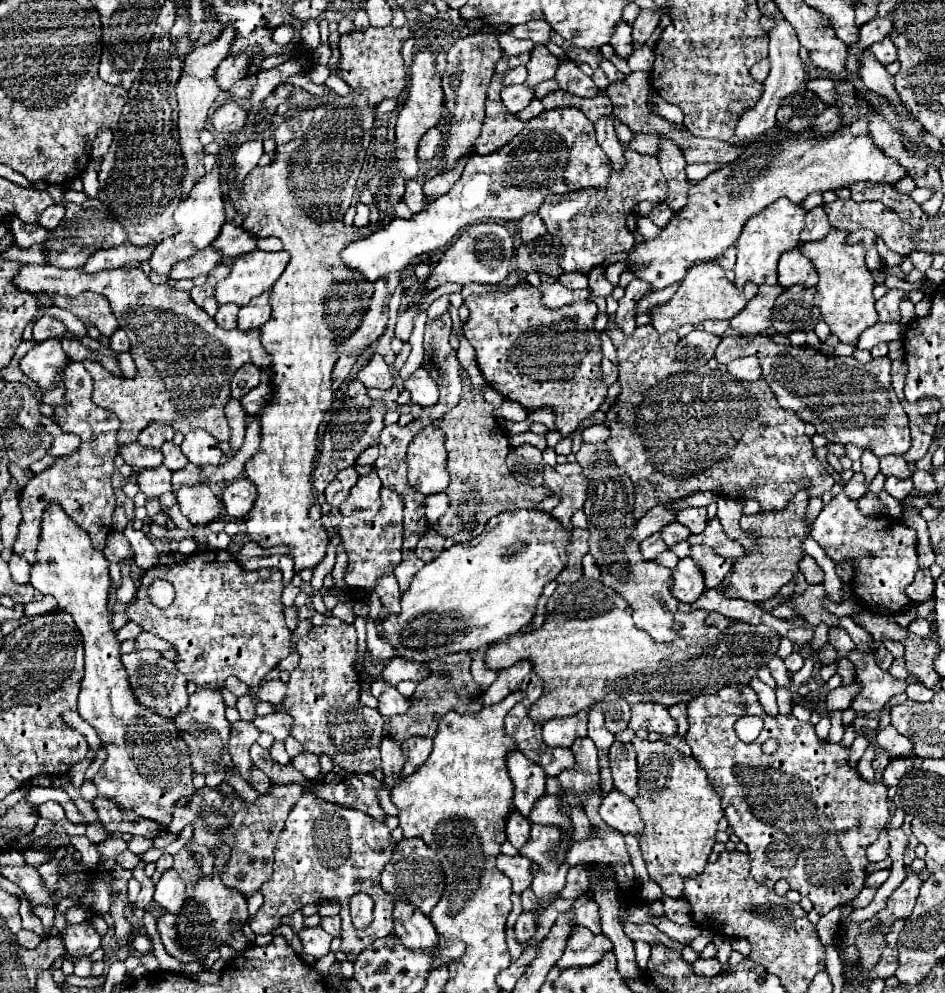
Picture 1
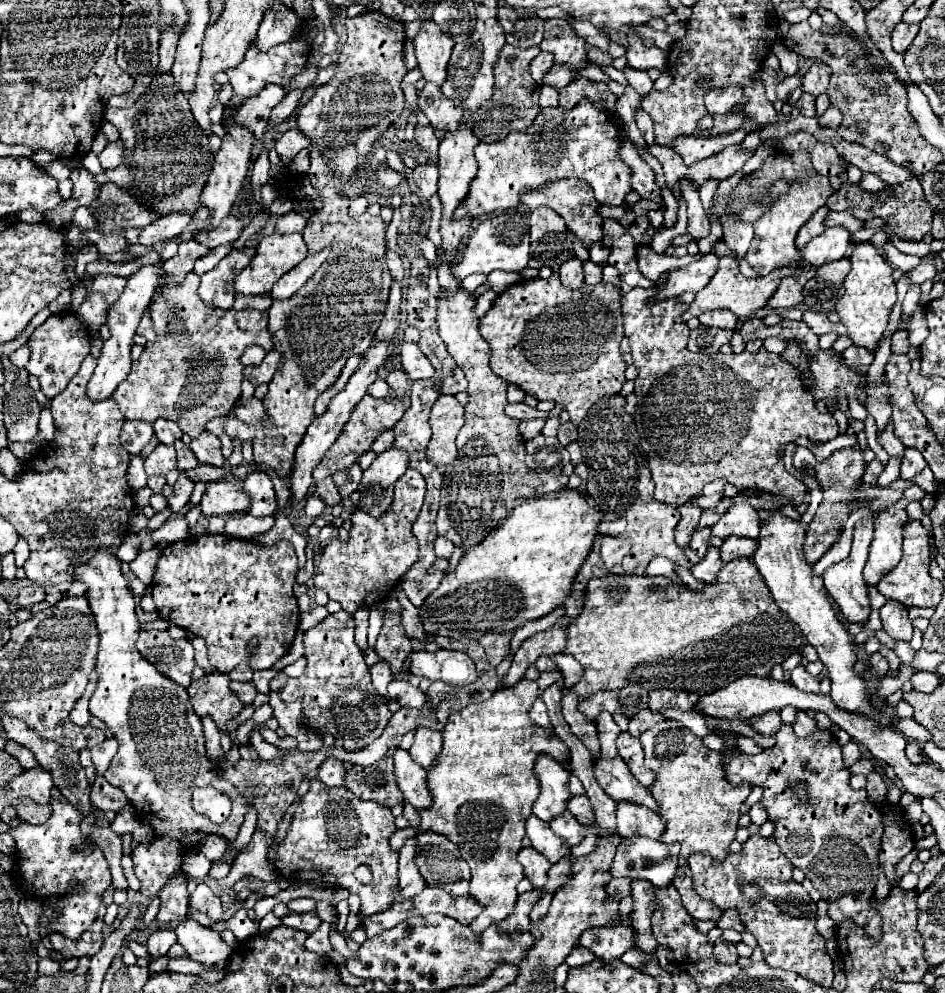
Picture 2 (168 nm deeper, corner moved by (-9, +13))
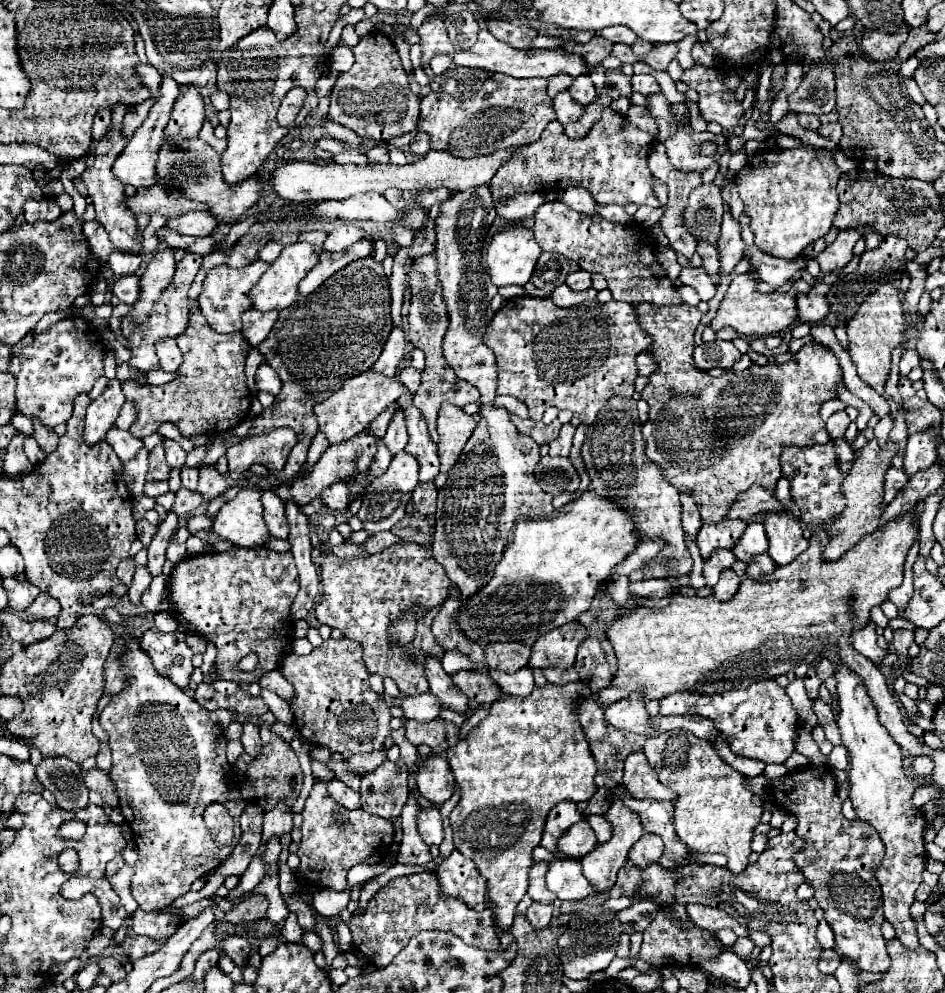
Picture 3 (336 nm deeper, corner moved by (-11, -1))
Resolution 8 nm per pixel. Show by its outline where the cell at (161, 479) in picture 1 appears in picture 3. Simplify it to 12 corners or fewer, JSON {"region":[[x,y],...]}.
{"region":[[164,448],[150,452],[146,480],[168,480],[170,470],[164,460]]}

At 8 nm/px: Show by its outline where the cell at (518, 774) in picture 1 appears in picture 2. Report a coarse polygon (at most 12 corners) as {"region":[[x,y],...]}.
{"region":[[540,756],[540,796],[534,816],[550,822],[572,796],[570,772],[550,756]]}

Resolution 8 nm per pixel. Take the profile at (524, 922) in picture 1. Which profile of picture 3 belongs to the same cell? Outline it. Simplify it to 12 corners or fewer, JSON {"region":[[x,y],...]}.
{"region":[[532,902],[526,918],[534,928],[546,928],[554,904]]}

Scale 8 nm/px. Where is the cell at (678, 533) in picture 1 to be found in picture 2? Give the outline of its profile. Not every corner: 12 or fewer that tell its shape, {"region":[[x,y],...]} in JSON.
{"region":[[708,528],[692,534],[690,548],[704,558],[712,532]]}

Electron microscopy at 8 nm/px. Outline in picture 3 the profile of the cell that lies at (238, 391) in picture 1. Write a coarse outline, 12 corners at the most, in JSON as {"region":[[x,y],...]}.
{"region":[[270,364],[256,370],[256,388],[278,396],[282,382]]}

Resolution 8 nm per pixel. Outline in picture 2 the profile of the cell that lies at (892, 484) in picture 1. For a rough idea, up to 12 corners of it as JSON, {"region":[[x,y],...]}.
{"region":[[906,448],[900,478],[910,480],[926,468],[916,448]]}

